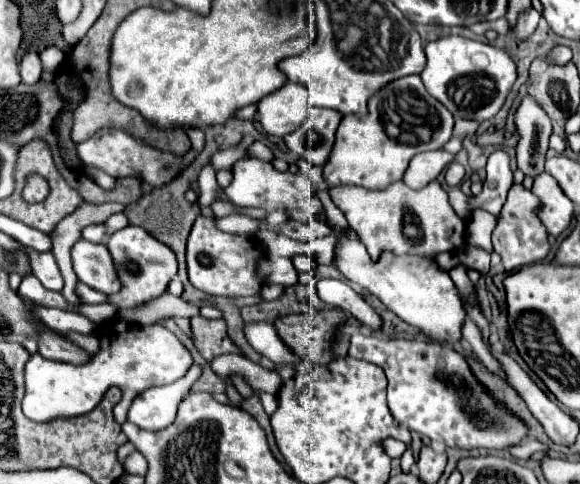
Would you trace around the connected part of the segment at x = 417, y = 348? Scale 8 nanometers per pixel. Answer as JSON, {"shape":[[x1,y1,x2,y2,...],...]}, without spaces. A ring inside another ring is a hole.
{"shape":[[352,335,350,337,350,357,362,359,368,363,374,363,384,369,388,379,388,409,392,417,406,425,410,431,422,433,430,437,432,441,440,441,446,447,458,447,458,449,474,449,474,447,486,447,486,449,508,449,510,445,520,443,526,437,524,423,510,415,504,407,500,407,486,389,476,381,472,375,468,361,450,349,448,345,438,345,430,341,418,341,418,339,378,339,374,335]]}

